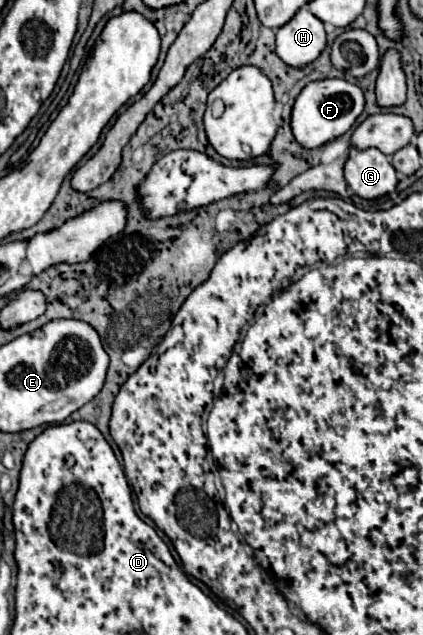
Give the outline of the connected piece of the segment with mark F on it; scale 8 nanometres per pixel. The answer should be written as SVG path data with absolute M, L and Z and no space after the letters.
M322 79L308 83L294 101L292 107L292 135L304 149L316 149L340 135L344 135L358 115L364 111L364 93L358 85L344 79Z

